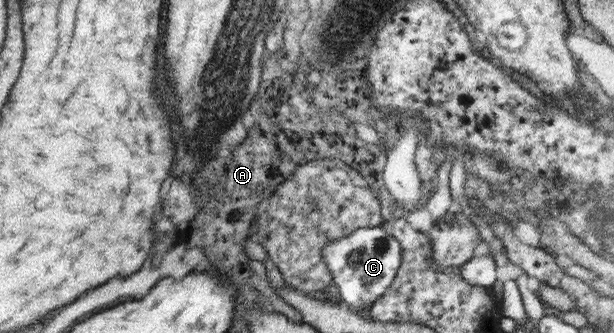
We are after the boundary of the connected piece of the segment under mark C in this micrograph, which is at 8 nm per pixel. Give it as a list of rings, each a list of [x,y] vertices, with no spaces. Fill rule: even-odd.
[[[381,226],[363,227],[346,237],[326,242],[322,255],[338,287],[341,301],[352,311],[365,313],[391,286],[401,266],[399,241],[384,232]]]

